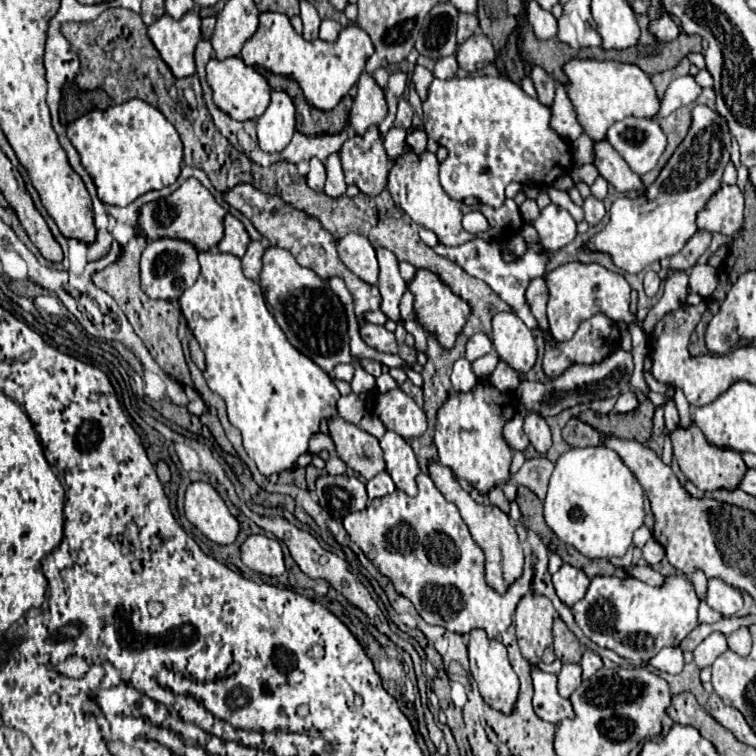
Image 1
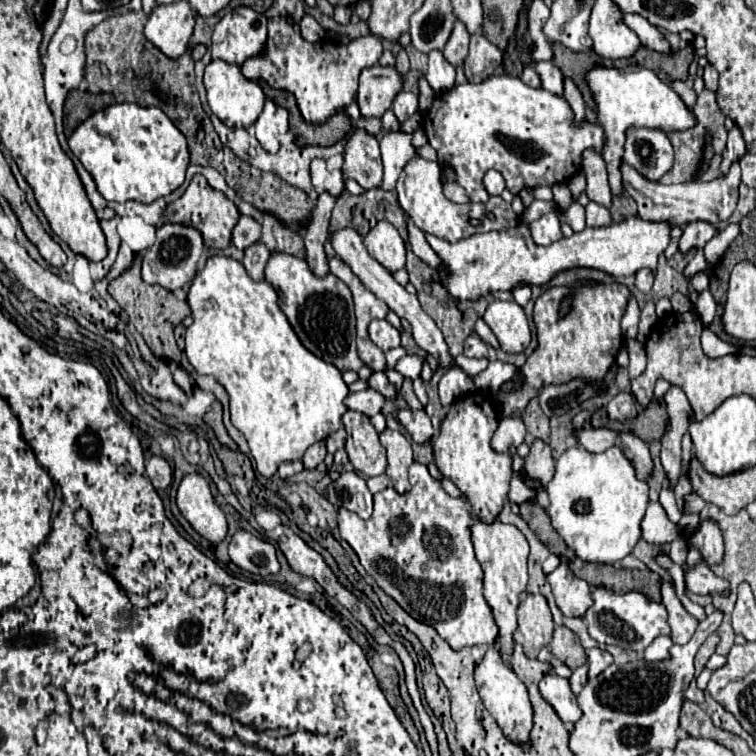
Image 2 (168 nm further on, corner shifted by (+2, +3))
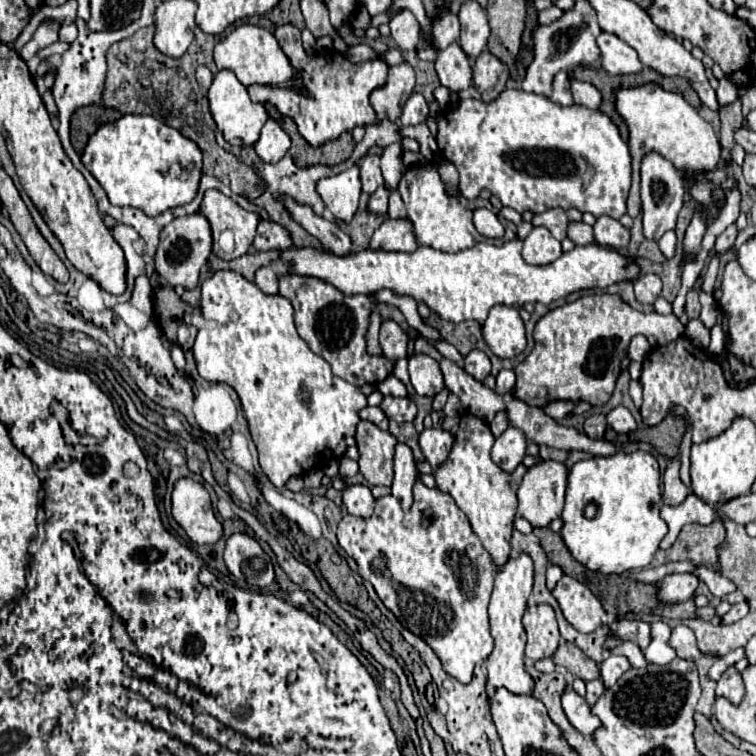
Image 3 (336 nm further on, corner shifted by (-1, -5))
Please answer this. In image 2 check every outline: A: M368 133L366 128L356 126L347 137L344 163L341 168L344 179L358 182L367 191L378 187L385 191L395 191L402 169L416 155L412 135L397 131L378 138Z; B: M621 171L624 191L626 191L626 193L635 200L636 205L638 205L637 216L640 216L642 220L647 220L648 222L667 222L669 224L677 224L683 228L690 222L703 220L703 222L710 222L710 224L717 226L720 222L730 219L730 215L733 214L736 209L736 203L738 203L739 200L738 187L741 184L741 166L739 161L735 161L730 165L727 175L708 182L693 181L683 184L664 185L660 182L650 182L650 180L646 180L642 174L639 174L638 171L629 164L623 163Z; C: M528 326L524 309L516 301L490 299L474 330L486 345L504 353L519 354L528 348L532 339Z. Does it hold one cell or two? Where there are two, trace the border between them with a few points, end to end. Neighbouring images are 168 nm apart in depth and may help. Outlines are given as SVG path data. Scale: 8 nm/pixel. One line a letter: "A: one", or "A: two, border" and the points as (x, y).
A: two, border (379, 138), (378, 145), (382, 165), (382, 179), (379, 187)
B: one
C: two, border (482, 318), (497, 340), (499, 348)

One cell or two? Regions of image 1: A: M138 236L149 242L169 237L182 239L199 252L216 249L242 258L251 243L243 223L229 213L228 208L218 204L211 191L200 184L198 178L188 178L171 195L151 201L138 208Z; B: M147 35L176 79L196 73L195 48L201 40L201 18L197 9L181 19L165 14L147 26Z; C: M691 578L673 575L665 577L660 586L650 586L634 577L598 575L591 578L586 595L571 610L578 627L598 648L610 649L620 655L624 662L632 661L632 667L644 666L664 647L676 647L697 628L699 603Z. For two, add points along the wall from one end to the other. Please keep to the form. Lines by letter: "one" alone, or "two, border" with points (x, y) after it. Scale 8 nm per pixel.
A: two, border (228, 211), (223, 217), (223, 233), (215, 246), (216, 248)
B: one
C: one

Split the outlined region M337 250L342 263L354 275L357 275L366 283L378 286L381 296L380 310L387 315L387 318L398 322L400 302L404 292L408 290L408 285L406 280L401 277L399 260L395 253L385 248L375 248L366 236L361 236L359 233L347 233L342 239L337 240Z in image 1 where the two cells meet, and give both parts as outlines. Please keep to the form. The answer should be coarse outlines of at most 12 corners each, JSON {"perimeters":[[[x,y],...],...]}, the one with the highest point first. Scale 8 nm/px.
{"perimeters":[[[359,233],[337,240],[339,257],[360,279],[377,285],[375,247]],[[375,248],[379,263],[380,310],[398,322],[407,282],[399,260],[385,248]]]}

